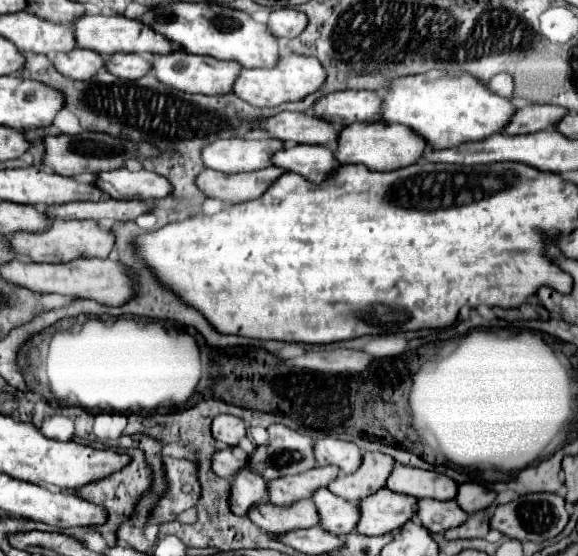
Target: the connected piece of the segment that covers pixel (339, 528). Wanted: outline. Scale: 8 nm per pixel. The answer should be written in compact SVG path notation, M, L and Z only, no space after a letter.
M319 488L313 494L313 502L321 516L321 526L325 526L325 530L329 530L337 536L347 536L347 534L355 532L357 520L361 516L357 504L351 504L351 502L335 496L327 488Z

